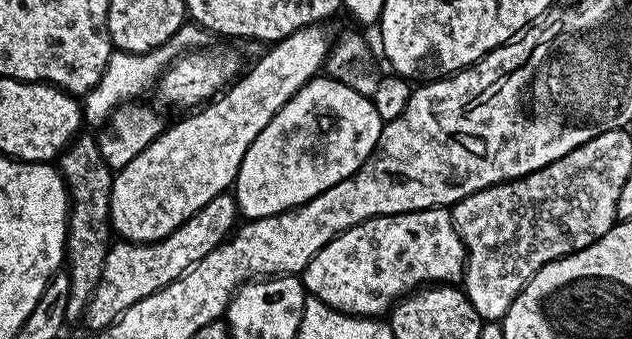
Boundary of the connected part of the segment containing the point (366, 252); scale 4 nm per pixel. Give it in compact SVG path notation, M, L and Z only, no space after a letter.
M427 208L379 216L338 234L330 243L322 246L318 254L314 254L314 258L304 267L302 279L305 293L318 298L326 306L350 316L380 318L391 313L396 301L403 300L421 286L432 286L437 282L455 285L463 277L465 267L464 243L460 241L460 231L452 221L451 211L448 208Z

